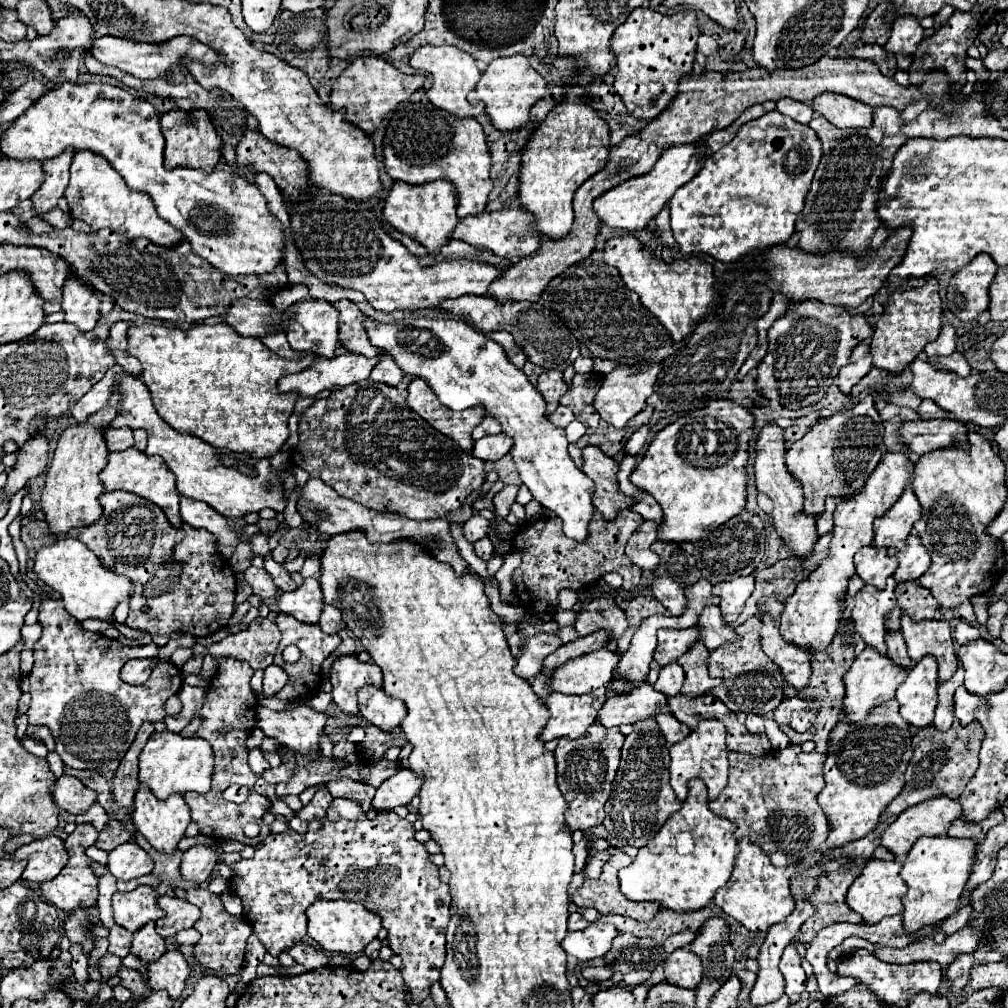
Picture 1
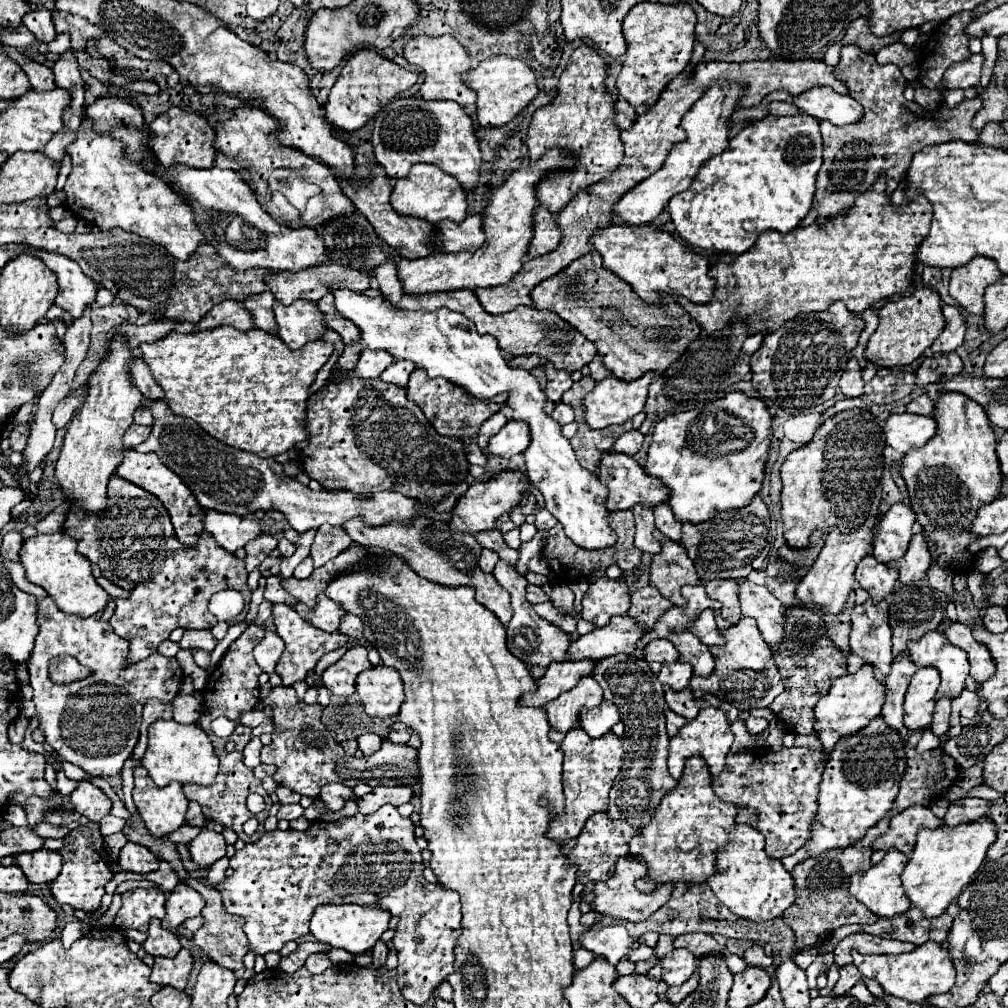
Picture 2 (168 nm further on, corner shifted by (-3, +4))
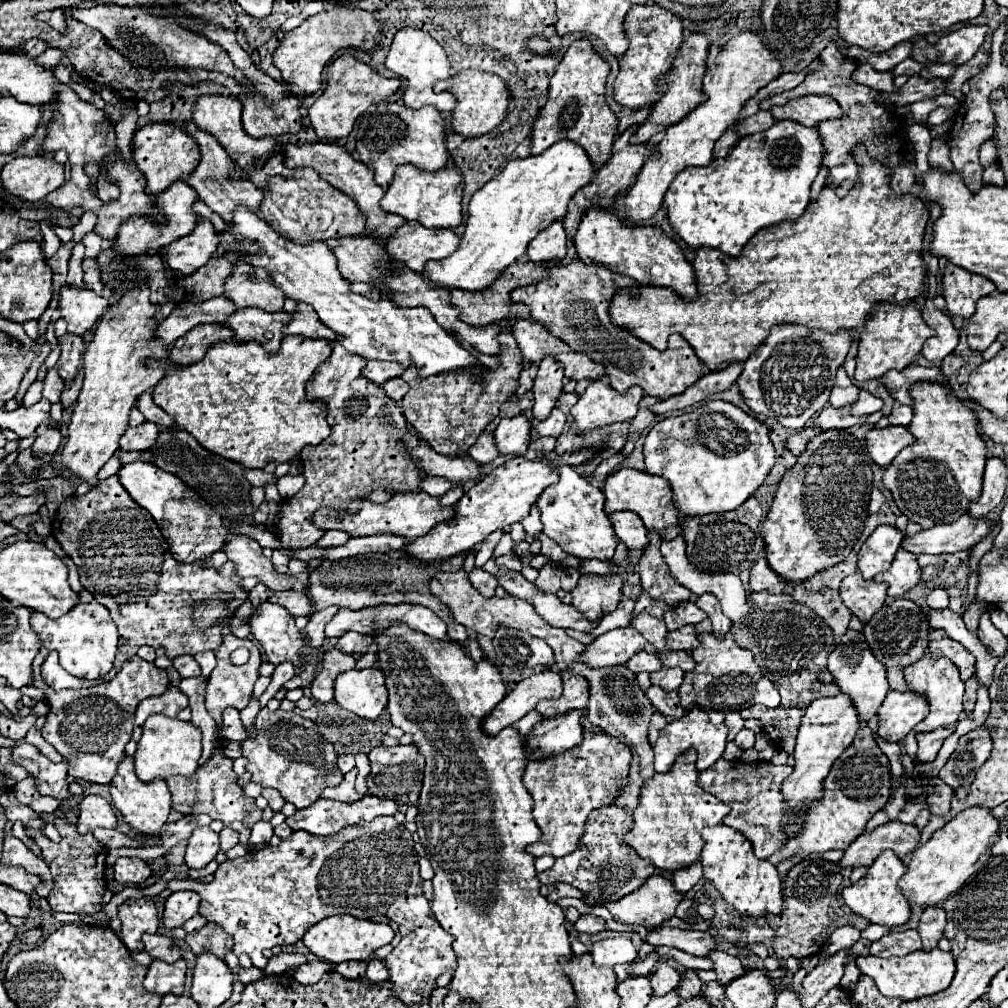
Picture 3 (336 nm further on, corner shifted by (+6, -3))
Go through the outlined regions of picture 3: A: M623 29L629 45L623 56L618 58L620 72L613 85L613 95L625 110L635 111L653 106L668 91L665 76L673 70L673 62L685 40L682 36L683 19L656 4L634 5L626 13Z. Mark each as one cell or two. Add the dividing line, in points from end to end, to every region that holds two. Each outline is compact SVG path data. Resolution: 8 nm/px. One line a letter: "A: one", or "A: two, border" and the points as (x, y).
A: one

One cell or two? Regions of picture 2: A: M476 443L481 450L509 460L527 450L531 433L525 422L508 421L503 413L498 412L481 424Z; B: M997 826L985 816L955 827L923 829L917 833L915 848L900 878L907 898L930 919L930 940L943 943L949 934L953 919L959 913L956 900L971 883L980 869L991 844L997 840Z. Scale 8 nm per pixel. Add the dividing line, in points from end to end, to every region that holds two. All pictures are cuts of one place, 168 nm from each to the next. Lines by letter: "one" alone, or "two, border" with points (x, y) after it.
A: two, border (508, 422), (488, 441), (487, 450)
B: two, border (955, 902), (952, 901), (939, 916), (930, 919)

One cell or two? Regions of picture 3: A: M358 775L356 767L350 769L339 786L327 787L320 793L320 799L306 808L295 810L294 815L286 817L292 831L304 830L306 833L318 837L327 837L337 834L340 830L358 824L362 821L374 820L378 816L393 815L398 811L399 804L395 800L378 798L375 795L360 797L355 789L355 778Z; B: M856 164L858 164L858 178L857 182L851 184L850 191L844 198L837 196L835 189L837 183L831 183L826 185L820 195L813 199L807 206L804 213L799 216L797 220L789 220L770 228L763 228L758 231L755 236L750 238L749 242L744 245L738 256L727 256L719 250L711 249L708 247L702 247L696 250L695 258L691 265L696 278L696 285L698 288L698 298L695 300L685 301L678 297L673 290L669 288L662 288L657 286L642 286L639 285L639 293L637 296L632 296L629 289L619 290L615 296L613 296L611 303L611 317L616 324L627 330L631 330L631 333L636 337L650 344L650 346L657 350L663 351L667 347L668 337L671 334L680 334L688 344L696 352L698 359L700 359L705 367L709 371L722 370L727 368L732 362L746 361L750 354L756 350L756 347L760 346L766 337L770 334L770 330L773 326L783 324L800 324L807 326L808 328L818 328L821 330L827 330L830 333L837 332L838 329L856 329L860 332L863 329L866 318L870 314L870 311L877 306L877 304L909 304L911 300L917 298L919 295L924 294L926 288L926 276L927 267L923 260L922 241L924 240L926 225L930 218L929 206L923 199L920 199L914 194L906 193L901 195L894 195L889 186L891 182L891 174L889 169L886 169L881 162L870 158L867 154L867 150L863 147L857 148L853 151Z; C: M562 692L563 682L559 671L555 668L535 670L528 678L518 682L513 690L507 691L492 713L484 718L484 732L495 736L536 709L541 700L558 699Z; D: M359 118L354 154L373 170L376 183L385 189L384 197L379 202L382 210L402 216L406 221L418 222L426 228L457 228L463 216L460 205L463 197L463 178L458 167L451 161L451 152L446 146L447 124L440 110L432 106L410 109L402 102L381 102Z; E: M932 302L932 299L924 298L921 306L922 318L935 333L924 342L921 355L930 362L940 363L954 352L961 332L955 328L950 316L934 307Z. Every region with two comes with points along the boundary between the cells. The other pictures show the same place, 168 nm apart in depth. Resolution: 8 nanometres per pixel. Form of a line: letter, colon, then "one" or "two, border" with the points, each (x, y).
A: two, border (361, 797), (351, 802), (320, 798)
B: one
C: one
D: two, border (452, 162), (449, 166), (433, 171), (403, 164), (393, 173), (386, 189)
E: one

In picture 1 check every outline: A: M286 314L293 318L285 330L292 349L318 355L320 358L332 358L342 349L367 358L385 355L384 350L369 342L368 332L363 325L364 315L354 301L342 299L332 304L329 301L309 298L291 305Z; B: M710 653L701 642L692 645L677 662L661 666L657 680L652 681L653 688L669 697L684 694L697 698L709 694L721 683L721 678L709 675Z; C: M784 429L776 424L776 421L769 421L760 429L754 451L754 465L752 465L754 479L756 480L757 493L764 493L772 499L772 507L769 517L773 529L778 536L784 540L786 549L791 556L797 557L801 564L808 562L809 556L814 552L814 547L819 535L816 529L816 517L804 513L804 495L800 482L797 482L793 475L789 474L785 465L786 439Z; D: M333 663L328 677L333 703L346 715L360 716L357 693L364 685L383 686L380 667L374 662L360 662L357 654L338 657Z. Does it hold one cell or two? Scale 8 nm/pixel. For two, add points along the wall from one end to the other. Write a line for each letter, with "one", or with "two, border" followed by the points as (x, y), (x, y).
A: two, border (333, 303), (339, 313), (338, 329), (340, 346), (342, 348)
B: two, border (677, 662), (684, 674), (680, 689), (681, 693)
C: one
D: one

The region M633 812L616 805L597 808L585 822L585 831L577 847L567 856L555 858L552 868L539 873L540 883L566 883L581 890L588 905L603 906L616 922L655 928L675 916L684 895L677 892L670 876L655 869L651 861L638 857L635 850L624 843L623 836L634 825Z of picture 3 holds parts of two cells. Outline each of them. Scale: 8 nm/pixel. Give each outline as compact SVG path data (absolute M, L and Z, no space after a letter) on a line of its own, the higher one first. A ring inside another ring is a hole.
M616 805L597 808L591 812L585 822L585 831L579 838L577 847L567 856L555 858L552 868L539 873L540 883L553 885L566 883L581 890L588 905L597 905L601 901L616 901L637 890L649 876L666 875L665 871L655 869L651 861L638 857L635 850L624 843L623 836L634 825L633 812Z
M653 875L649 876L637 890L630 891L629 894L616 901L601 901L600 906L610 911L612 918L620 924L633 924L651 929L662 923L666 924L668 919L675 916L676 908L683 898L684 895L676 891L670 876Z

